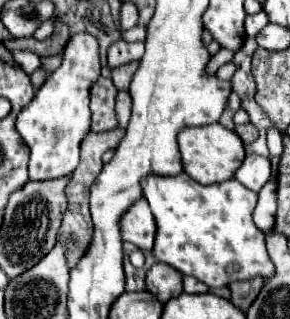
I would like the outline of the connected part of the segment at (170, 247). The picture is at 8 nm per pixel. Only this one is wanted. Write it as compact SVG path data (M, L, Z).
M186 172L178 176L146 176L142 180L144 198L156 218L156 242L152 254L184 276L194 276L210 288L230 282L274 276L274 262L264 246L264 232L254 226L252 212L258 192L248 190L236 178L202 186Z

